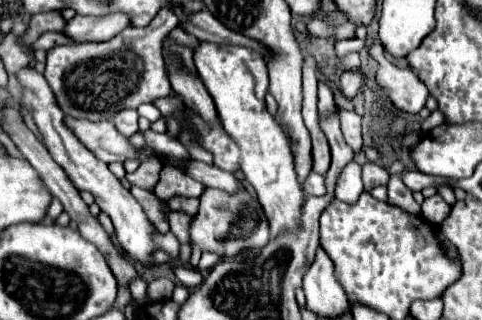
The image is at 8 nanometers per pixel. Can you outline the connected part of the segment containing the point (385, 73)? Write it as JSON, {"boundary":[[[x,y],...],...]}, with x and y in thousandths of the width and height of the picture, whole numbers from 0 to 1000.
{"boundary":[[[776,138],[763,150],[768,175],[784,194],[780,250],[801,281],[809,319],[834,350],[871,350],[888,313],[888,275],[855,219],[834,219],[805,194],[793,169],[793,138]]]}

